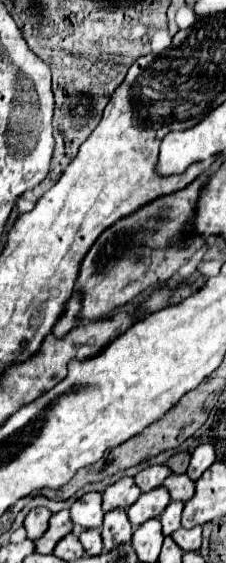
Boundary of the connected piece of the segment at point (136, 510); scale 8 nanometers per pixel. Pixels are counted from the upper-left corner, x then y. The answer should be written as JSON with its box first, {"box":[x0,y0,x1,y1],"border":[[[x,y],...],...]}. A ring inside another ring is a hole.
{"box":[127,487,169,529],"border":[[[157,487],[157,491],[149,491],[149,495],[141,495],[133,503],[133,507],[129,507],[127,511],[129,523],[137,529],[141,523],[159,517],[167,505],[169,505],[169,493],[163,487]]]}

